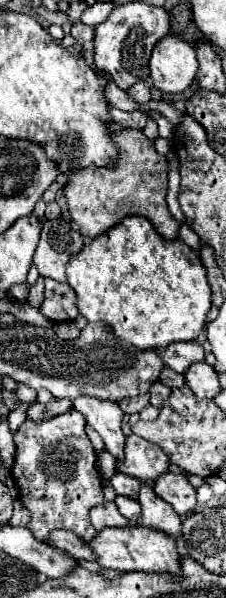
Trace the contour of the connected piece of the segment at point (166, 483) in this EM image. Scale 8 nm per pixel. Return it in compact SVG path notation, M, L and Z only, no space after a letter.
M176 473L162 475L160 481L154 483L154 491L158 493L158 497L168 501L178 515L186 515L196 505L196 489L184 475Z

